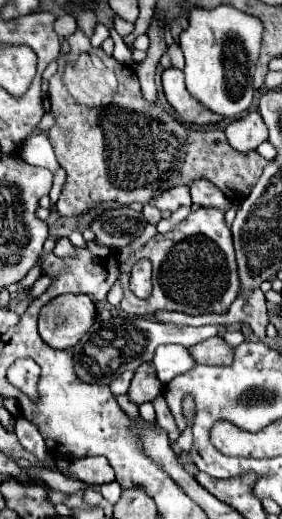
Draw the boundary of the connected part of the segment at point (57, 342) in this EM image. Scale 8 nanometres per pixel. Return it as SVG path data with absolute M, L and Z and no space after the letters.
M63 293L41 307L39 335L53 349L69 349L89 331L97 315L89 295Z

